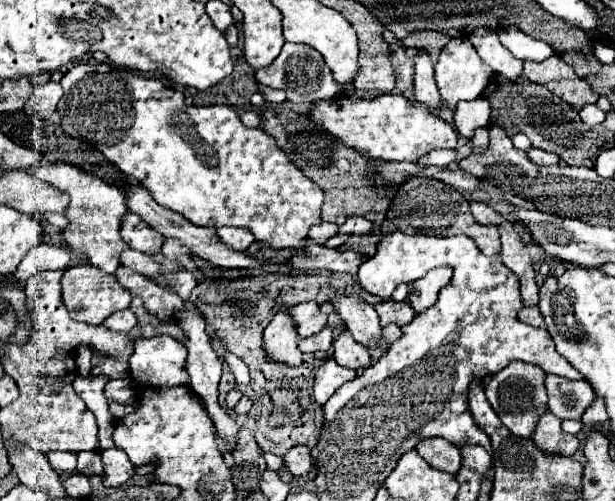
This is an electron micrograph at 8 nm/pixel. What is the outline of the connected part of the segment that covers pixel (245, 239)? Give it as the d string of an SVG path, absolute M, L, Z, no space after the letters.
M221 227L217 229L217 235L225 241L225 245L229 245L231 249L241 249L241 251L247 251L247 247L255 241L253 233L243 227Z

